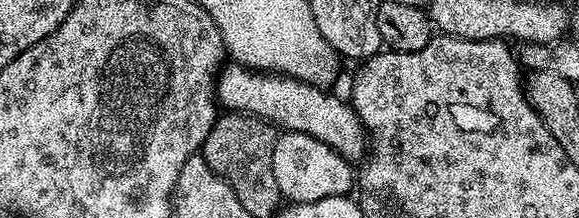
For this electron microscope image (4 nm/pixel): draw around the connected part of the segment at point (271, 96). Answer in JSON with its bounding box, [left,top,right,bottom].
[217,62,366,162]

